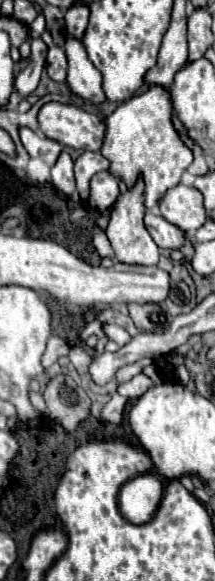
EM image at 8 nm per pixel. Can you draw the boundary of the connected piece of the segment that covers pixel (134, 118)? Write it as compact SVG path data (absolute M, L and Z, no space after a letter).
M148 86L142 94L136 94L134 98L118 104L118 108L106 118L106 136L104 136L104 144L100 150L110 162L110 172L116 178L122 178L126 182L126 186L132 186L138 178L138 174L144 176L146 182L146 208L152 208L168 188L174 188L180 182L182 172L192 164L194 156L192 150L186 146L182 134L176 130L174 122L172 122L172 96L170 90L162 90L162 86Z

